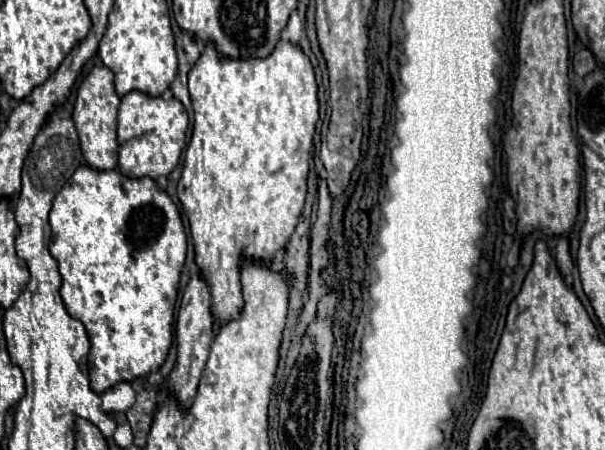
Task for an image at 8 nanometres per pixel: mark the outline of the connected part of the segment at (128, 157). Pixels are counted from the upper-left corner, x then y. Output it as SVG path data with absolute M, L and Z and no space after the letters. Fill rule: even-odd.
M139 91L127 93L125 97L121 97L117 117L117 169L121 169L121 173L129 173L129 177L151 177L153 181L157 181L159 177L167 177L177 167L185 149L187 125L187 111L175 97L171 97L171 101L165 101L163 97L153 99Z

